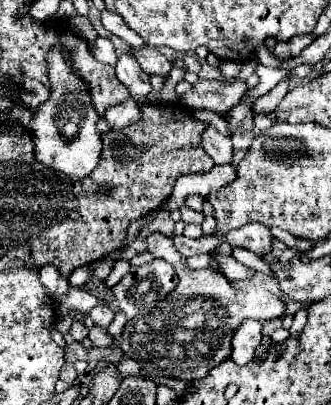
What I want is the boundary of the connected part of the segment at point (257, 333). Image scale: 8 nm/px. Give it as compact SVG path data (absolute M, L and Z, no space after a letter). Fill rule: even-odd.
M245 321L235 329L231 341L231 359L237 365L245 365L253 359L255 349L261 345L263 339L261 329L263 325L259 321Z

